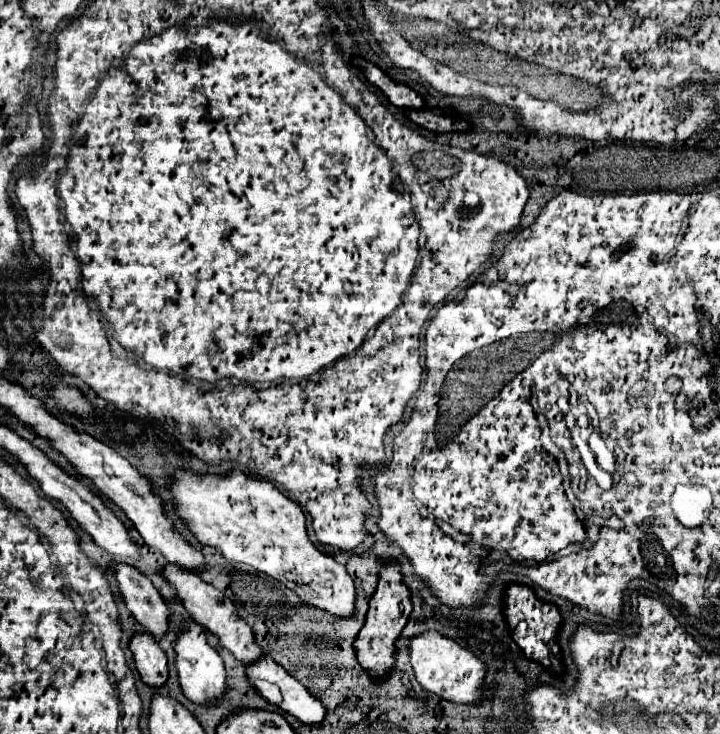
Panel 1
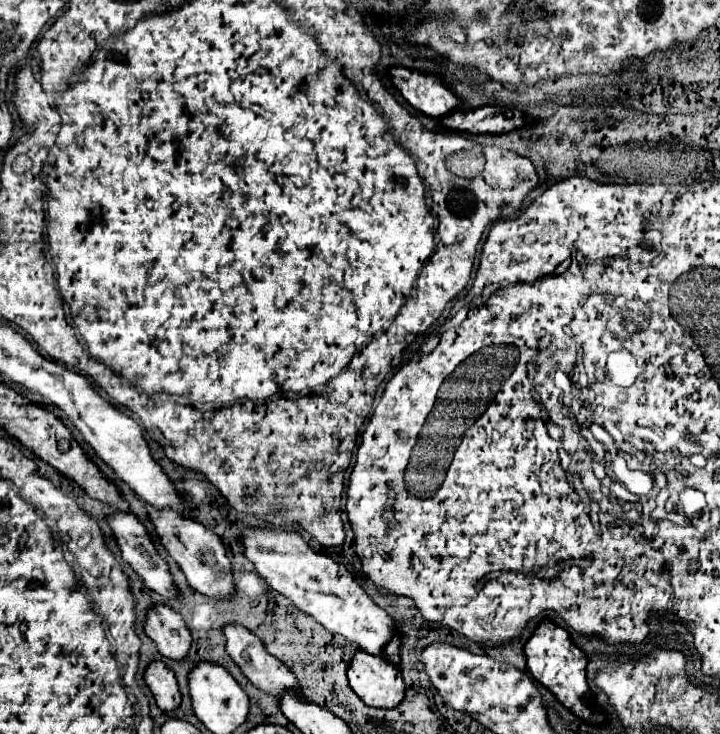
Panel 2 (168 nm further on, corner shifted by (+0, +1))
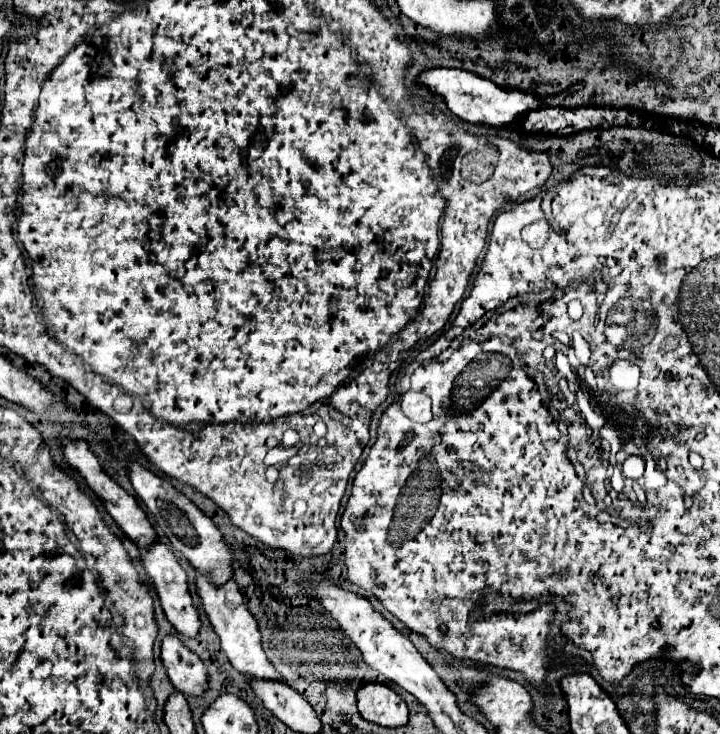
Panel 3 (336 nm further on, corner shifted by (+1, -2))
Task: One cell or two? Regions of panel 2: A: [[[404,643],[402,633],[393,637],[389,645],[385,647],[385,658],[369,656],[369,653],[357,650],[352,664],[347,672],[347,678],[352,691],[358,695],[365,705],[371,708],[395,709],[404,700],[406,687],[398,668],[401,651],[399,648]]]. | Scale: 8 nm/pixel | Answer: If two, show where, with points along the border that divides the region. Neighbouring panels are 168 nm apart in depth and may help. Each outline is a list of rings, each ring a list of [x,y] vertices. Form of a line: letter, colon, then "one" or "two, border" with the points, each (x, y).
A: one

